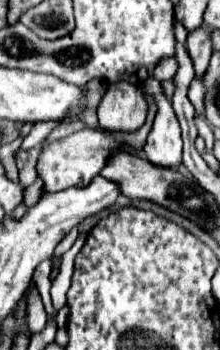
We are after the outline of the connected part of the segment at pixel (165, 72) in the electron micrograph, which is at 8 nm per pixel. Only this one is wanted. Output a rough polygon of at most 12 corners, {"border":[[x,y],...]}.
{"border":[[175,58],[161,60],[153,70],[157,80],[173,80],[179,64]]}

